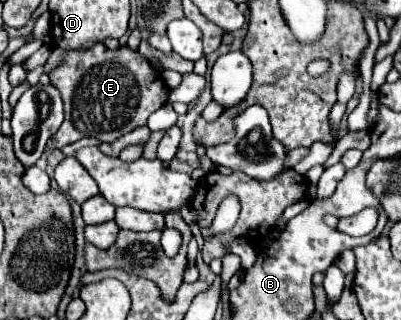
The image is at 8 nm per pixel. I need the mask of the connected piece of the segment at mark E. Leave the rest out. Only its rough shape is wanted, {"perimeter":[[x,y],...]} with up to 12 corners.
{"perimeter":[[128,46],[66,52],[48,72],[64,122],[48,140],[114,142],[166,104]]}

